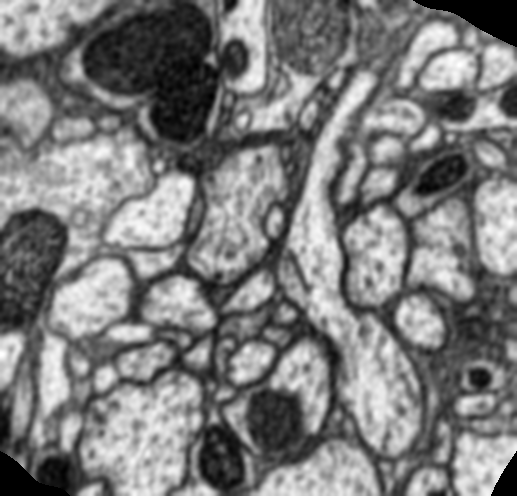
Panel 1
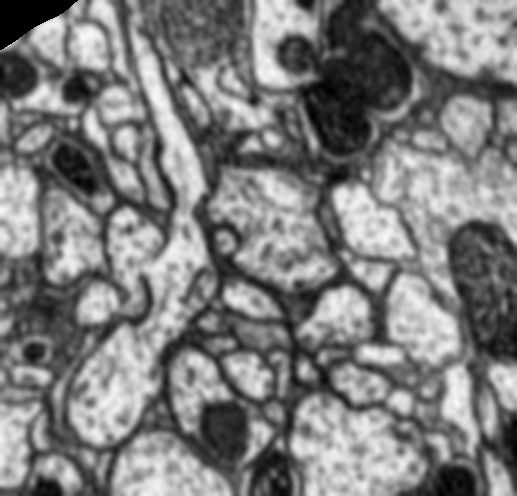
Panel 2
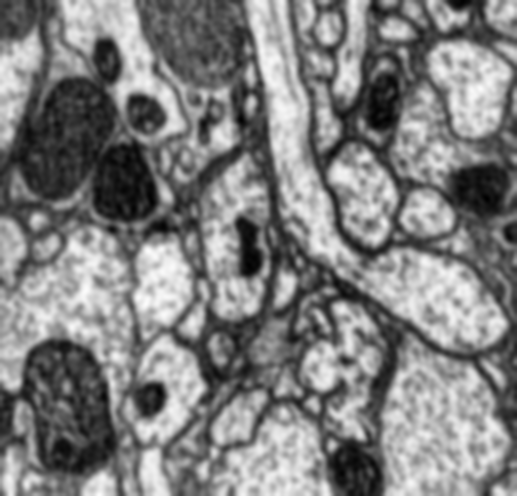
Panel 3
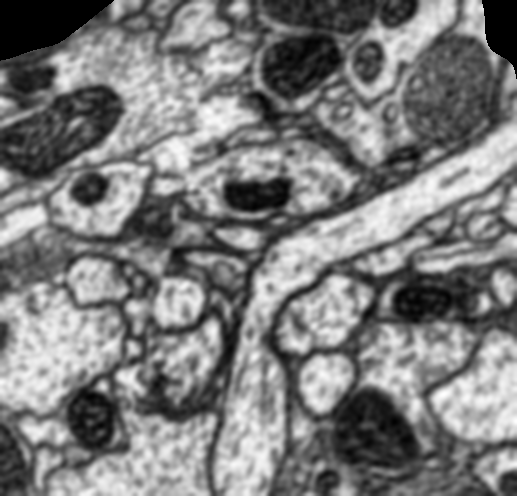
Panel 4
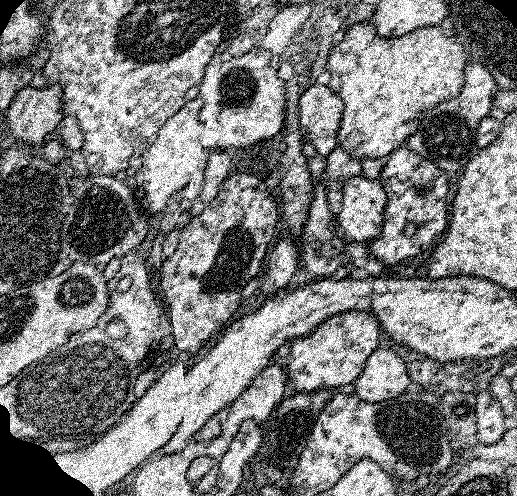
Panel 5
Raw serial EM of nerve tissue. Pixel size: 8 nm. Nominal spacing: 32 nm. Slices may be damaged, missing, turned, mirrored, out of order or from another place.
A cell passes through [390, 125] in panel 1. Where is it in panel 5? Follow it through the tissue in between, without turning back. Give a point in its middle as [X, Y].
[202, 474]

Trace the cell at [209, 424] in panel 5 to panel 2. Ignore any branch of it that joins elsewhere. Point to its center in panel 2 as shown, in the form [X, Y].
[126, 141]

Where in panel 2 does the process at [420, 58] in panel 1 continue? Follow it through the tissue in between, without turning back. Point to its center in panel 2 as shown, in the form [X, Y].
[97, 8]

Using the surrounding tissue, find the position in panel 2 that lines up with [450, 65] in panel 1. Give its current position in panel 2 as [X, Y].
[90, 40]

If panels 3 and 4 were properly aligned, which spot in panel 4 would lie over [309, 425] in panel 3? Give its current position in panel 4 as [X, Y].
[112, 354]

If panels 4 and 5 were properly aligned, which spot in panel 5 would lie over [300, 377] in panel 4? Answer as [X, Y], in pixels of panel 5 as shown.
[387, 353]

